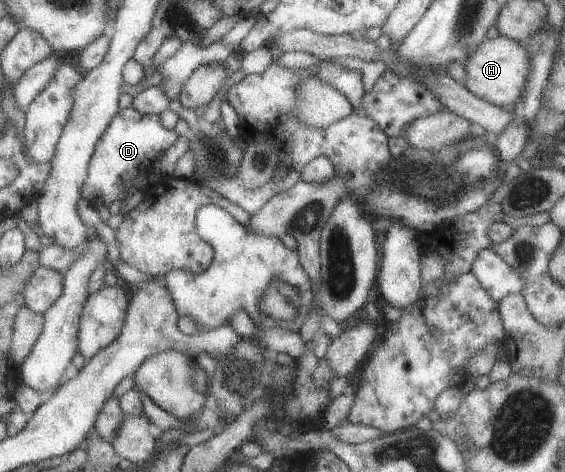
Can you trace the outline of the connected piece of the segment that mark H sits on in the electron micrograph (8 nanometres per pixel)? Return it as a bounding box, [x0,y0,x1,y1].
[462,35,530,109]

